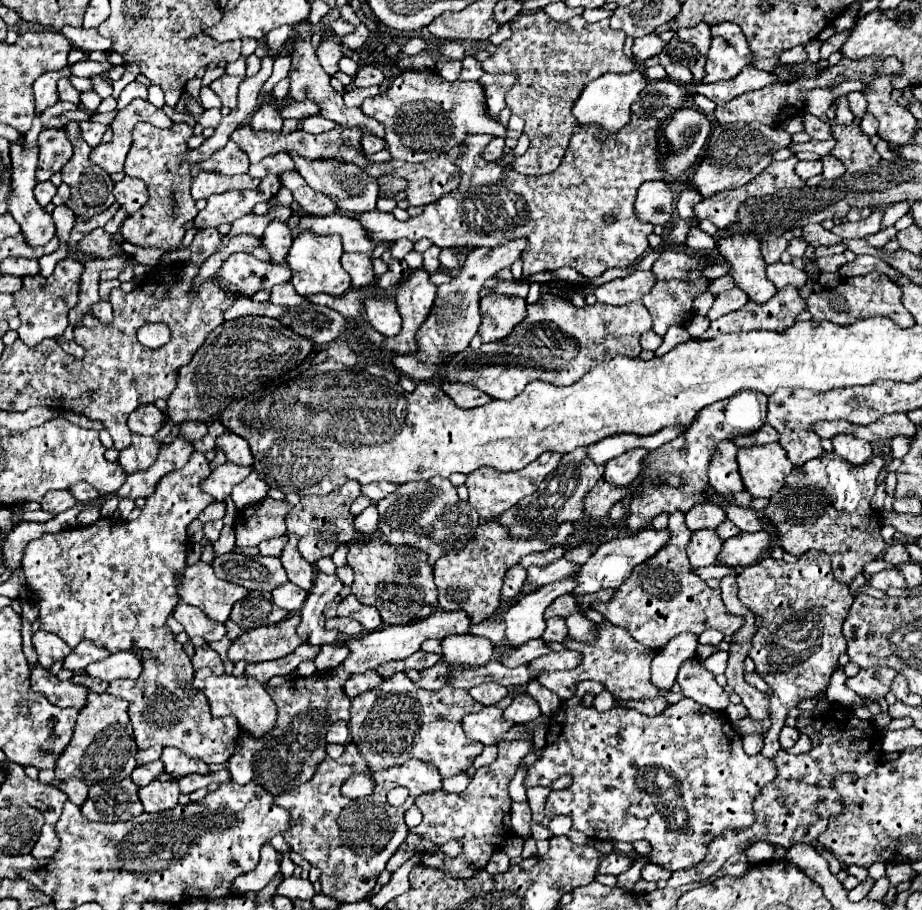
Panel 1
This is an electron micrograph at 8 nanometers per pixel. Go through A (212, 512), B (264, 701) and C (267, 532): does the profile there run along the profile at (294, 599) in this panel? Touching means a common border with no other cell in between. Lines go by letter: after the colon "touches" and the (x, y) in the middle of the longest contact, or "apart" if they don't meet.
A: apart
B: apart
C: apart

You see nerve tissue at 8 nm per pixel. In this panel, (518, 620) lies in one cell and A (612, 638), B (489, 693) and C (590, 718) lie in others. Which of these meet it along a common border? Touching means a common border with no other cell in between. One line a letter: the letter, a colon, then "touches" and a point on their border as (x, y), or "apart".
A: apart
B: apart
C: apart

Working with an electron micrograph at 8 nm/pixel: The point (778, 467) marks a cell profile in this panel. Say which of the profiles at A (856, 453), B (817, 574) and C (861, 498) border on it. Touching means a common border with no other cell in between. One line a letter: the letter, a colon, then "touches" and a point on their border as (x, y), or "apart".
A: apart
B: apart
C: touches (783, 484)

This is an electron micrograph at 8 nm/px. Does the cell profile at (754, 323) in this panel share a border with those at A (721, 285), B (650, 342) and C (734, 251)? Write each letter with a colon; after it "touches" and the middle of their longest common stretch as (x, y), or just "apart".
A: apart
B: apart
C: touches (765, 302)

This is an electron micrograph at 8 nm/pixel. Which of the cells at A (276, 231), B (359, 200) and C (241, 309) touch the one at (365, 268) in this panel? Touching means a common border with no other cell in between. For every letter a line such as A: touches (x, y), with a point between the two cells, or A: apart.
A: apart
B: apart
C: apart

